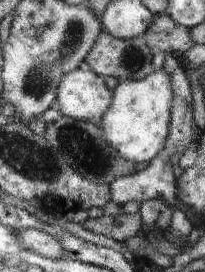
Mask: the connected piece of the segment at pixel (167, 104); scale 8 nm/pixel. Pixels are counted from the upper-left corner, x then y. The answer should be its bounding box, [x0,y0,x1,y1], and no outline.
[102,68,172,167]

